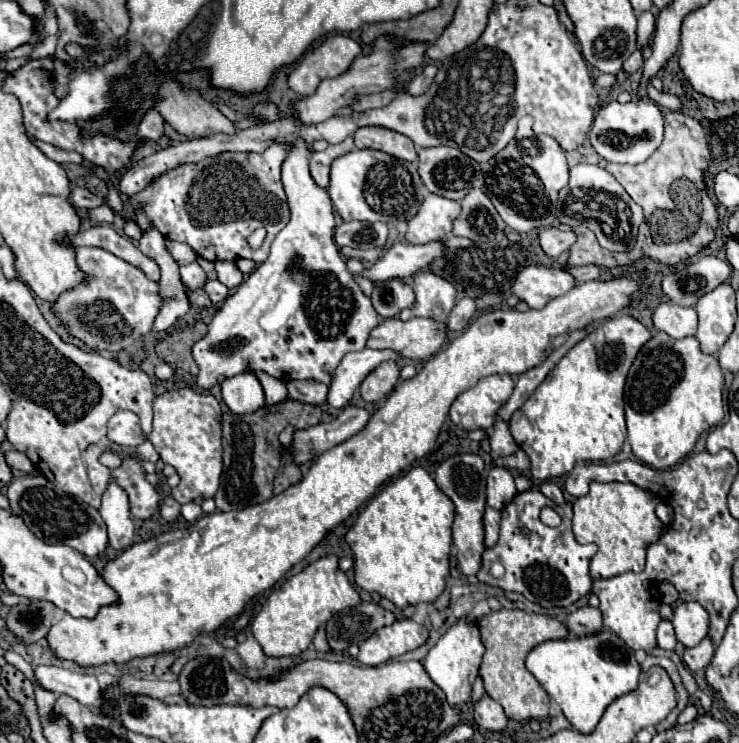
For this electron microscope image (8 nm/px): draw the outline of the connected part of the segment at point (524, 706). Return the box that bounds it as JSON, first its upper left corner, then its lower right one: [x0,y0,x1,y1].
[475,608,569,720]

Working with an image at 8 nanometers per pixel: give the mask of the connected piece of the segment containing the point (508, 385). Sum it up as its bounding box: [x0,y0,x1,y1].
[449,374,513,430]

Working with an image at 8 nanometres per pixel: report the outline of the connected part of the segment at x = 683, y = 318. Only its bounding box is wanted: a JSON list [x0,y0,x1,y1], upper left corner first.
[653,304,697,338]

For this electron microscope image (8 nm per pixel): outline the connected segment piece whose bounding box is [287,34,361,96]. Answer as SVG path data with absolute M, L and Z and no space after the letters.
M331 34L323 44L301 58L299 66L287 74L287 84L293 92L309 96L315 92L321 78L343 74L357 54L361 54L359 42L343 34Z

